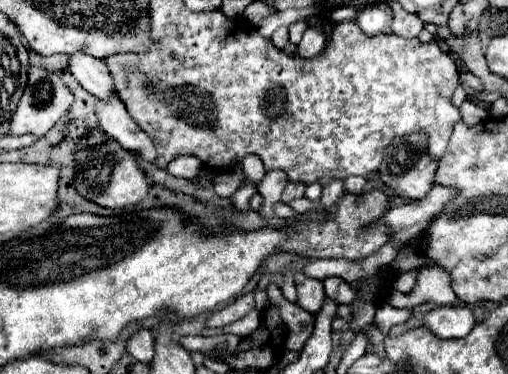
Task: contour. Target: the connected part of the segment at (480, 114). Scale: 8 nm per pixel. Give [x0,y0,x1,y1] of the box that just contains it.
[460,101,488,125]

